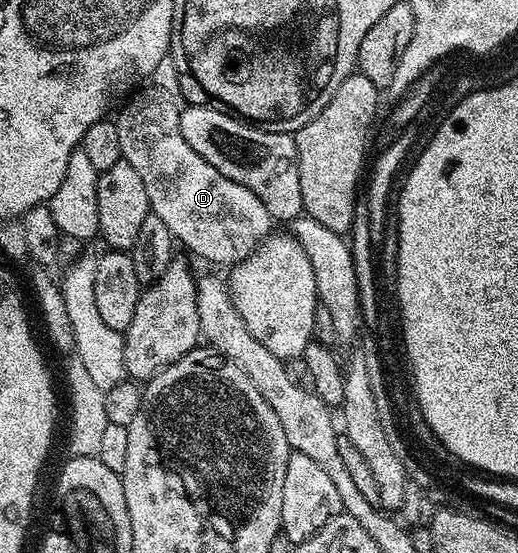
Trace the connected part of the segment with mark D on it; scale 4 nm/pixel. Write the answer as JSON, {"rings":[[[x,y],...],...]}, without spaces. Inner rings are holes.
{"rings":[[[155,85],[144,88],[146,89],[142,91],[137,90],[125,102],[126,107],[115,120],[123,160],[139,172],[148,194],[151,212],[167,224],[181,246],[183,244],[194,254],[208,261],[226,265],[225,267],[238,264],[254,252],[271,234],[274,227],[271,213],[259,197],[249,191],[248,187],[243,187],[240,183],[235,183],[226,175],[222,175],[216,167],[212,167],[207,160],[197,155],[196,151],[188,146],[188,141],[184,139],[180,131],[181,110],[175,98],[168,96]]]}

